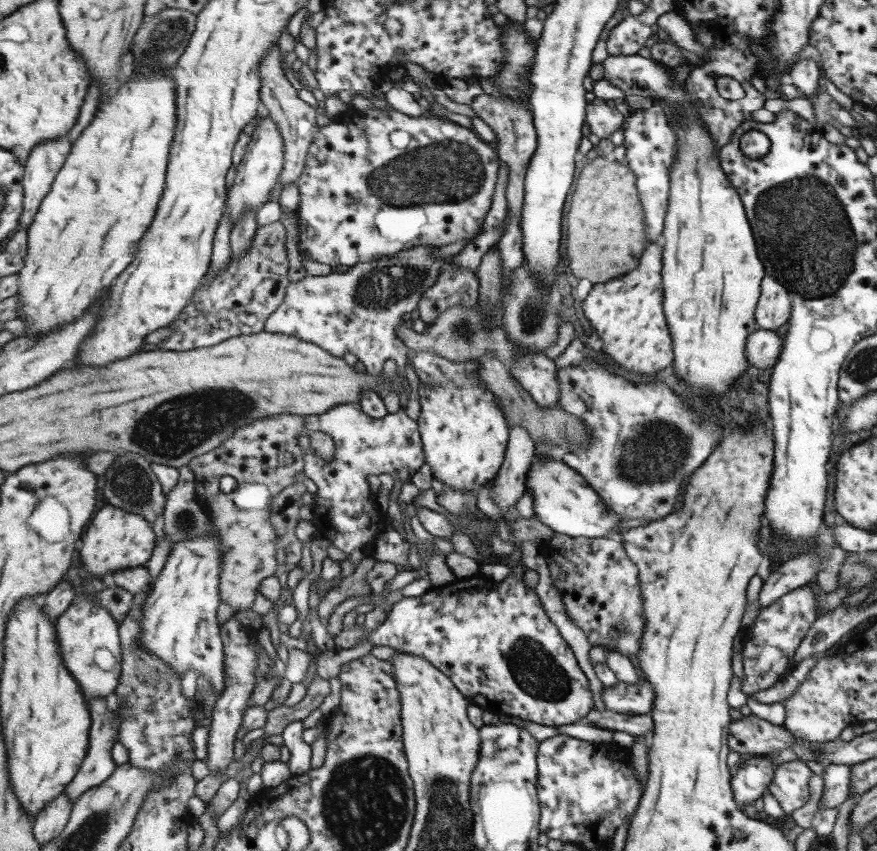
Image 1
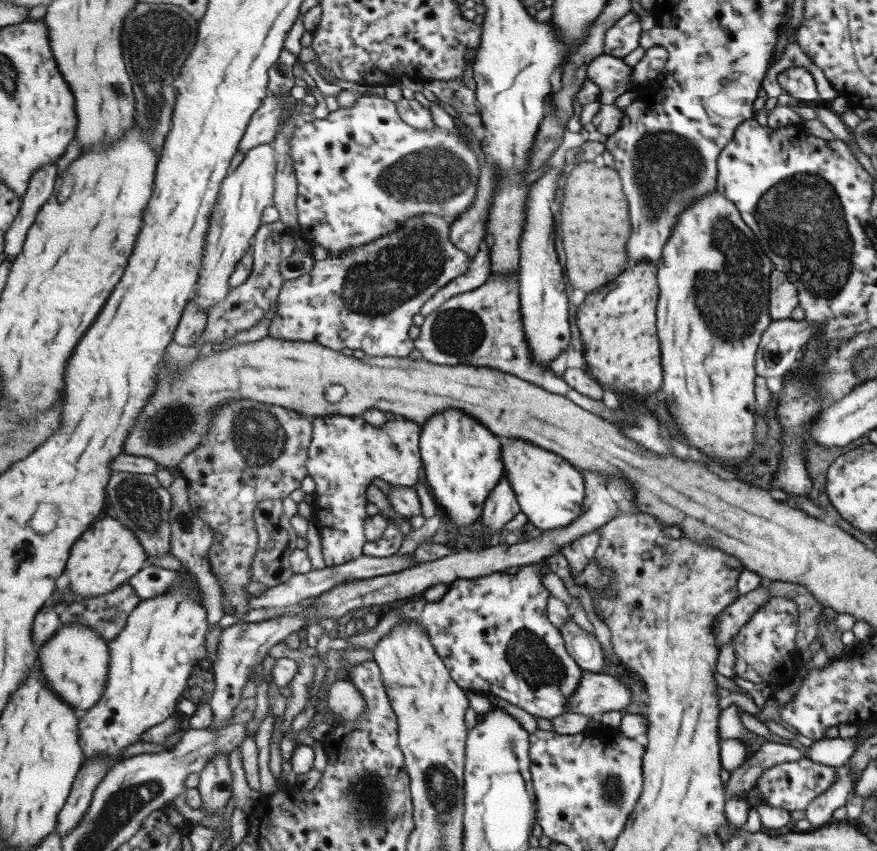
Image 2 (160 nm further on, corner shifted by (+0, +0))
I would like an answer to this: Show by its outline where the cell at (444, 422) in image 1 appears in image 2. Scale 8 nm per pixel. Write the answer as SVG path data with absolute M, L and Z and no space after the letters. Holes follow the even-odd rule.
M447 409L437 412L437 415L422 426L420 452L426 472L425 482L437 506L448 514L460 533L463 527L470 529L474 523L479 522L489 495L505 476L502 446L493 430L461 410Z

